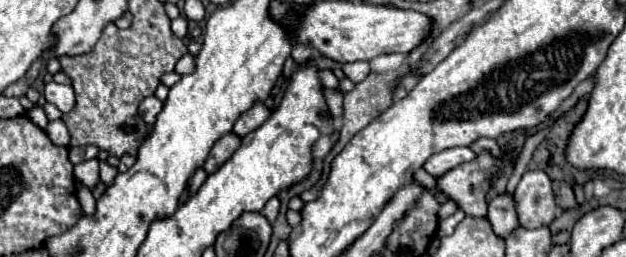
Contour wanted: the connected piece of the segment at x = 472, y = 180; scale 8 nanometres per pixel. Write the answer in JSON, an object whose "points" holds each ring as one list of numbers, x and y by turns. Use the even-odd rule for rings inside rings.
{"points":[[510,148,506,154,502,156,492,156,488,150,482,150,476,154,474,160,458,164,456,168,444,172,442,176,436,178,436,190,442,192,448,200,452,200,460,210,464,210,470,216,486,216,486,194,492,188,492,182,502,174,502,170,506,166,510,166,512,162,516,162,516,158,520,156,518,148]]}

